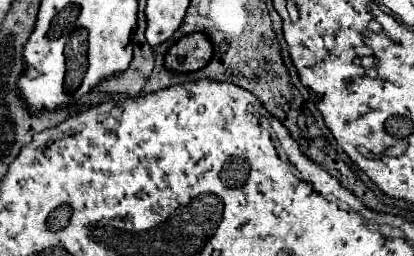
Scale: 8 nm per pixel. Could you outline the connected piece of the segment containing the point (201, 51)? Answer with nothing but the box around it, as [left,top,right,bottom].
[164,33,212,73]

